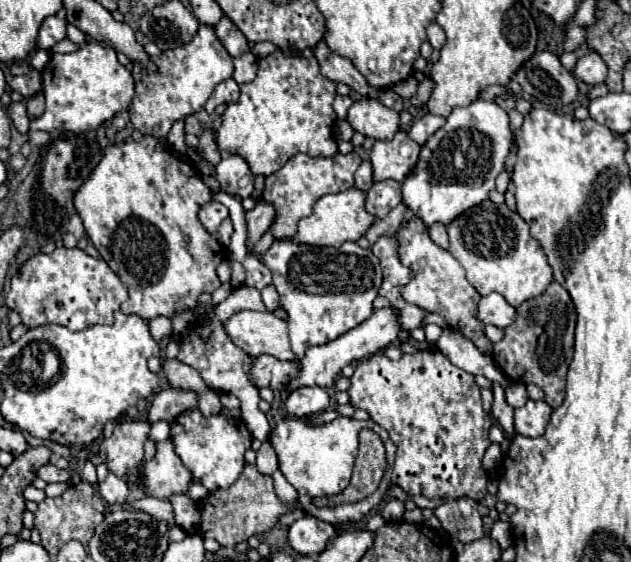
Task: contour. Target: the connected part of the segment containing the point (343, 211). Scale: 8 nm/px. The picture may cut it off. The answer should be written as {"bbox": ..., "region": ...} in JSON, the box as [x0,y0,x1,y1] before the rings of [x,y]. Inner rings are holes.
{"bbox":[293,189,375,247],"region":[[[347,189],[335,195],[321,197],[313,213],[299,221],[299,231],[293,237],[295,243],[307,243],[307,245],[323,245],[323,247],[339,247],[345,241],[357,241],[365,231],[375,223],[375,217],[367,213],[365,209],[365,193],[359,189]]]}

